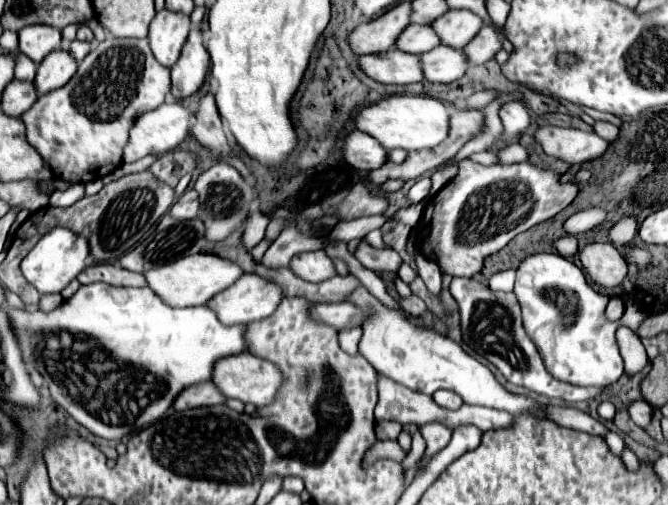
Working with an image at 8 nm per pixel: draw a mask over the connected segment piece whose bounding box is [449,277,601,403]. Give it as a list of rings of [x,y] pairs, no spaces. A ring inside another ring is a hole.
[[[455,277],[449,285],[449,291],[461,309],[463,341],[471,349],[475,349],[477,355],[483,355],[485,359],[489,359],[513,385],[525,387],[529,391],[535,391],[539,395],[547,395],[553,399],[563,399],[569,403],[587,401],[601,393],[601,389],[595,389],[595,387],[577,387],[577,385],[557,381],[547,373],[535,343],[529,339],[529,335],[523,329],[521,309],[513,293],[493,293],[485,283],[475,279],[465,279],[465,277]]]

